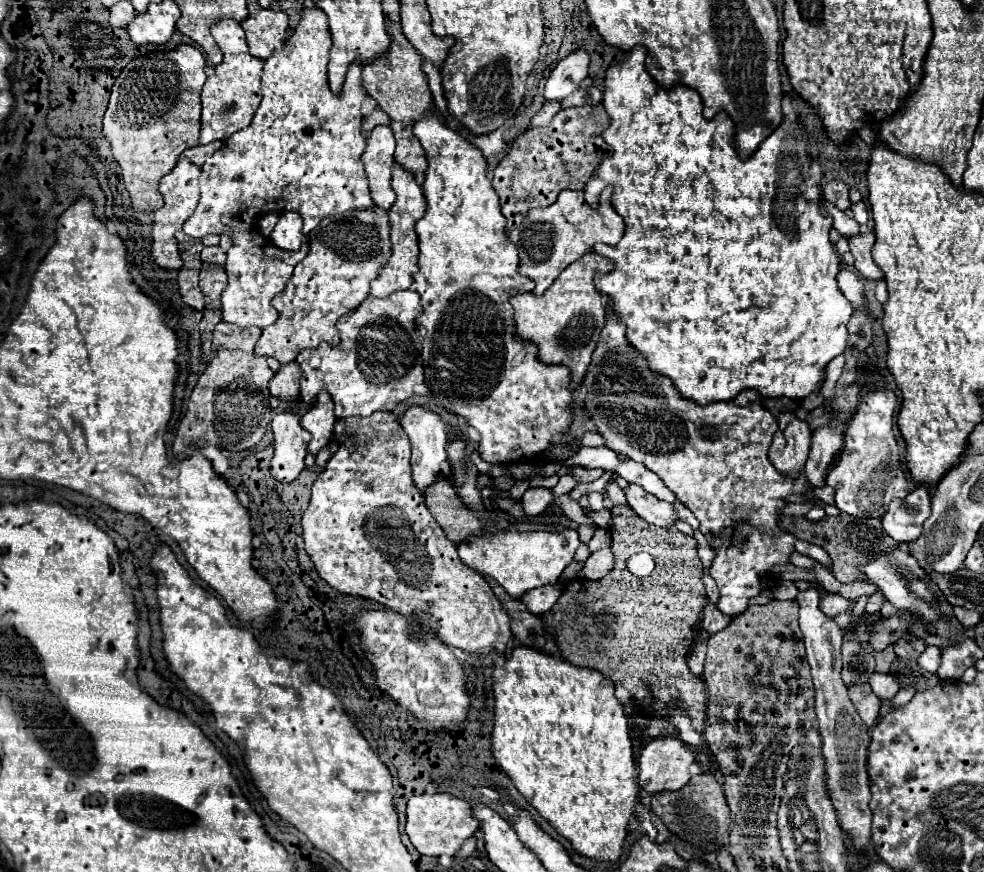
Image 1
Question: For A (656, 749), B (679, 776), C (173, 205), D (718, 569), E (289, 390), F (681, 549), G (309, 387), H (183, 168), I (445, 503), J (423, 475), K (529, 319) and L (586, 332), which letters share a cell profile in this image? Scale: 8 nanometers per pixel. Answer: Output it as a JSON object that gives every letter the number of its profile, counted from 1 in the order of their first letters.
{"A":1,"B":1,"C":2,"D":3,"E":4,"F":5,"G":6,"H":2,"I":7,"J":8,"K":9,"L":9}

